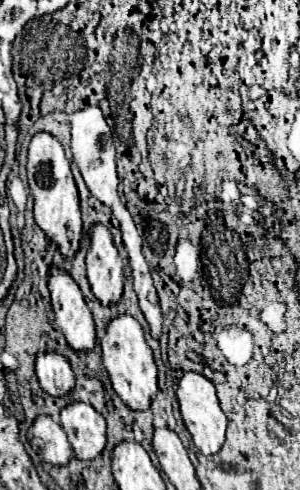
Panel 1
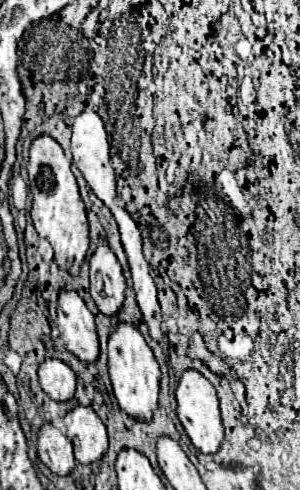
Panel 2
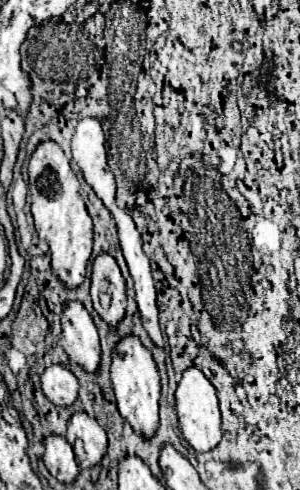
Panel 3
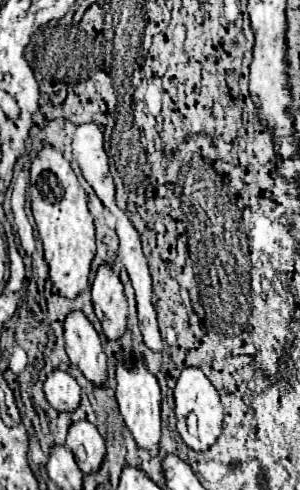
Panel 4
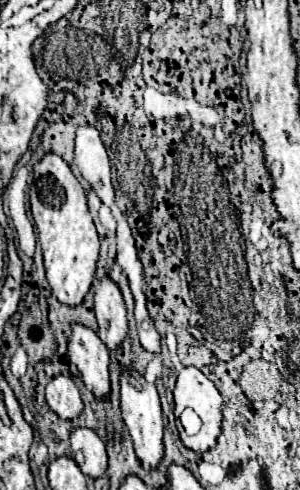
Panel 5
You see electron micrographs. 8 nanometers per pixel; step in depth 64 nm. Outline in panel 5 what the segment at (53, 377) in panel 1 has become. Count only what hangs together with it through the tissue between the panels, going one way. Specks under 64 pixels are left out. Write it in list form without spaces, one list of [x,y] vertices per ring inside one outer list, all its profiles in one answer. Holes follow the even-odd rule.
[[[58,374],[48,382],[46,400],[48,400],[48,406],[60,418],[68,418],[68,420],[76,418],[84,408],[80,392],[78,392],[78,386],[66,374]]]

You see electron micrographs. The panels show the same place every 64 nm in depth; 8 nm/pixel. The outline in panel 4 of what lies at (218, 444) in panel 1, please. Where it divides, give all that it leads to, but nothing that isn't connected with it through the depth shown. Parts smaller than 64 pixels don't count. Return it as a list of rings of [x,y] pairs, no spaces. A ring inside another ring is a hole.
[[[184,368],[176,382],[174,398],[176,398],[178,432],[184,440],[184,444],[196,452],[208,450],[210,446],[214,446],[222,434],[222,404],[220,404],[220,396],[218,396],[216,388],[204,376],[204,372],[200,368]]]

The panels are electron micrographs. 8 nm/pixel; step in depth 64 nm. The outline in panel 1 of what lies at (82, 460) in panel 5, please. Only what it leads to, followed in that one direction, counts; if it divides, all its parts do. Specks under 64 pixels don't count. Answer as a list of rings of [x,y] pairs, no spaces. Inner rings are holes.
[[[72,402],[60,412],[60,424],[68,434],[76,458],[92,460],[106,444],[106,420],[98,414],[92,404]]]

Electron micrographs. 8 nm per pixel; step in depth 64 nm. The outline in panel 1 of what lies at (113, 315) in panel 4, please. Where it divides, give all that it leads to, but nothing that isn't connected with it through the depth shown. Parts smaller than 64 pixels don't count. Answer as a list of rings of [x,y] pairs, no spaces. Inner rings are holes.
[[[96,222],[90,228],[90,248],[86,252],[88,282],[102,304],[114,304],[122,296],[124,262],[114,246],[108,226]]]

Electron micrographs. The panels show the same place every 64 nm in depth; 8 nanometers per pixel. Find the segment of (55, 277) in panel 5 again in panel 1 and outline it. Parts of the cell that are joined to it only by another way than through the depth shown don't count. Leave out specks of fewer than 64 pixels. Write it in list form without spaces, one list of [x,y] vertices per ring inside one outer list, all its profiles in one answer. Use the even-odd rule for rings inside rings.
[[[38,132],[30,140],[28,148],[28,184],[34,196],[34,220],[36,224],[58,244],[64,256],[70,256],[80,246],[82,218],[78,206],[78,188],[70,172],[70,160],[64,156],[60,140],[48,132]]]

